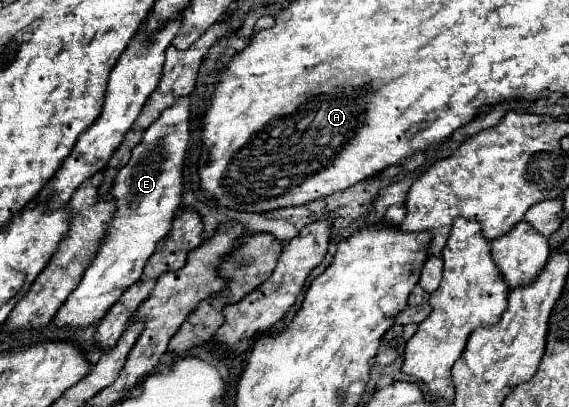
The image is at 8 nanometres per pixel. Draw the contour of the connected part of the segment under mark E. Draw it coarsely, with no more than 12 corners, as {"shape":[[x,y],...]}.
{"shape":[[189,106],[145,130],[97,258],[55,314],[87,328],[141,278],[181,206]]}

